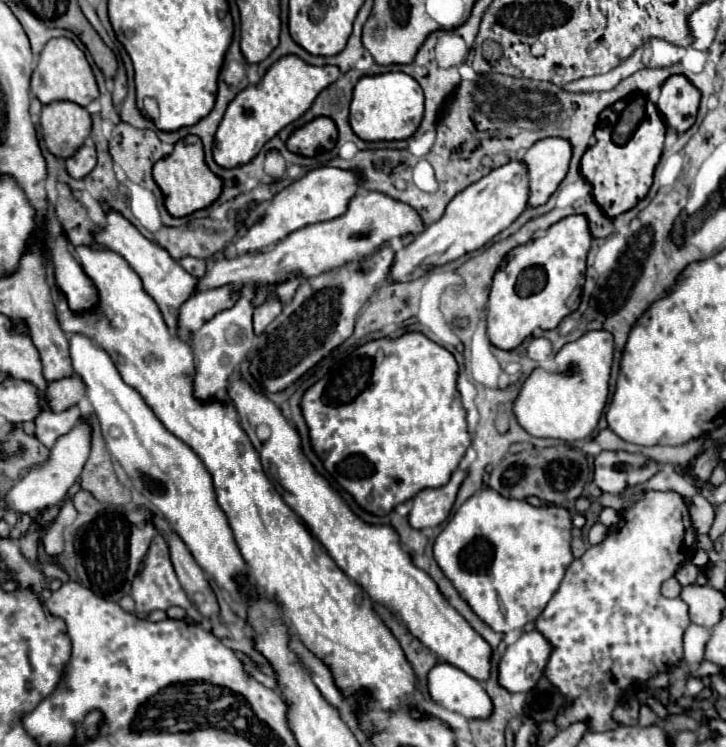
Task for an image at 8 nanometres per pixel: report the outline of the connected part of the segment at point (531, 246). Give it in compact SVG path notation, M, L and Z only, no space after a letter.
M567 216L547 230L543 238L517 246L495 272L487 302L487 336L499 350L515 350L535 328L553 330L575 311L585 283L591 234L583 216Z

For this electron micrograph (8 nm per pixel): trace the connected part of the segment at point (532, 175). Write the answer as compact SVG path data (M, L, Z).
M545 138L535 142L521 162L529 174L529 208L543 206L557 190L569 170L571 144L563 138Z

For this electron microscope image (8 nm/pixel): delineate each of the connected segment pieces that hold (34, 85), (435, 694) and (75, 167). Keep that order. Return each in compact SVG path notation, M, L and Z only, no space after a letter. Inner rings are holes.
M51 38L45 44L33 76L35 78L31 80L31 92L39 98L41 104L67 100L67 102L75 102L79 106L87 106L91 100L95 100L99 96L97 82L95 82L93 70L89 66L85 54L69 38Z
M447 662L431 668L429 694L439 706L465 718L487 718L491 714L491 700L483 684Z
M87 142L71 158L65 160L65 168L67 168L67 172L69 172L71 178L79 180L79 178L85 178L95 168L95 162L97 162L95 146L91 142Z

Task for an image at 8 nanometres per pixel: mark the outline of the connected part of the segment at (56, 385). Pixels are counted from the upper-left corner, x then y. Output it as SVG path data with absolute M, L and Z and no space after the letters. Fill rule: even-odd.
M77 376L71 378L63 378L59 382L51 382L47 386L47 394L49 394L49 404L51 410L67 410L69 406L75 406L85 390L83 390L83 382Z

